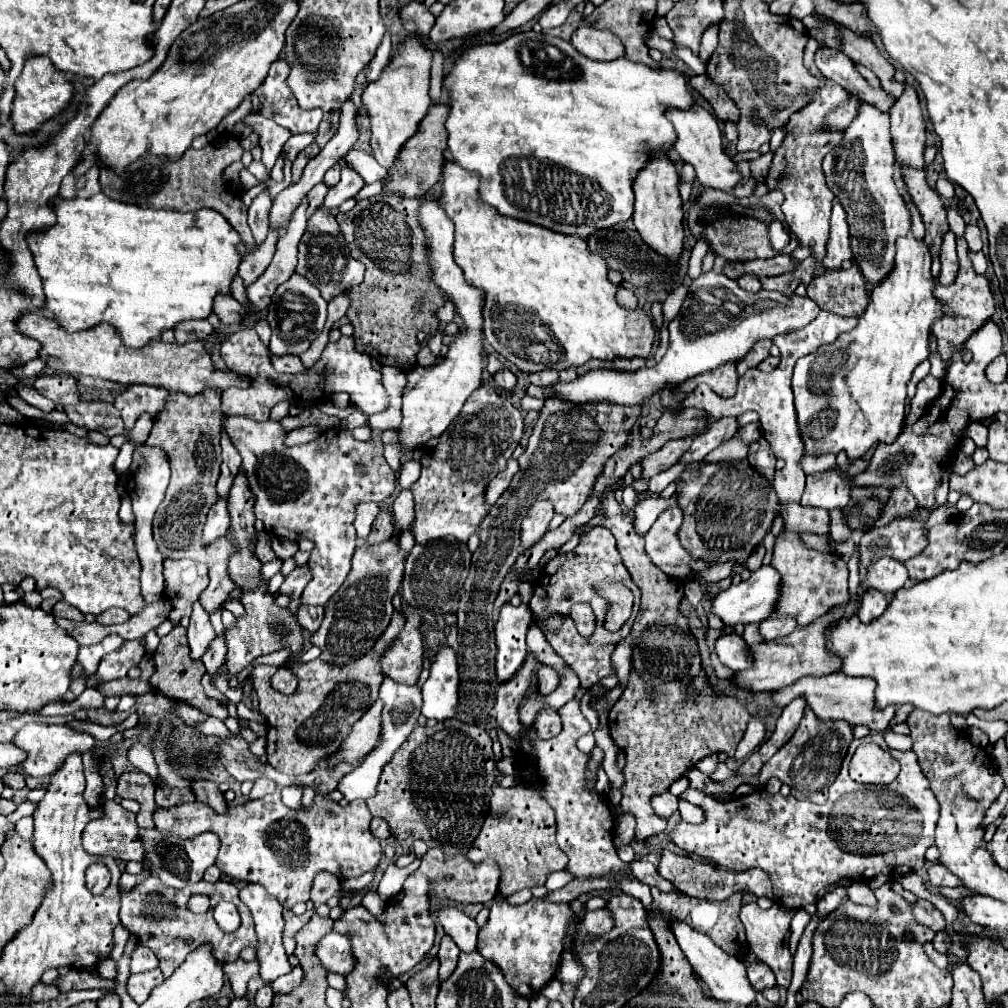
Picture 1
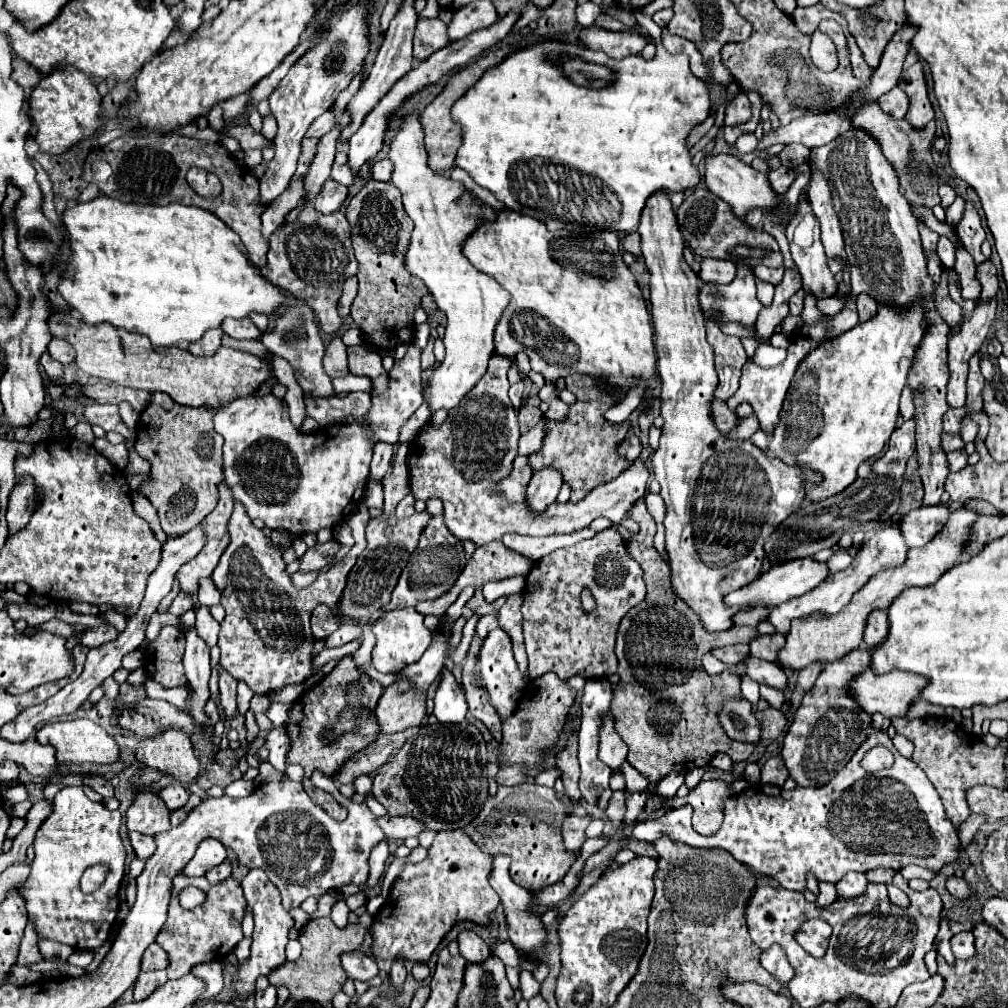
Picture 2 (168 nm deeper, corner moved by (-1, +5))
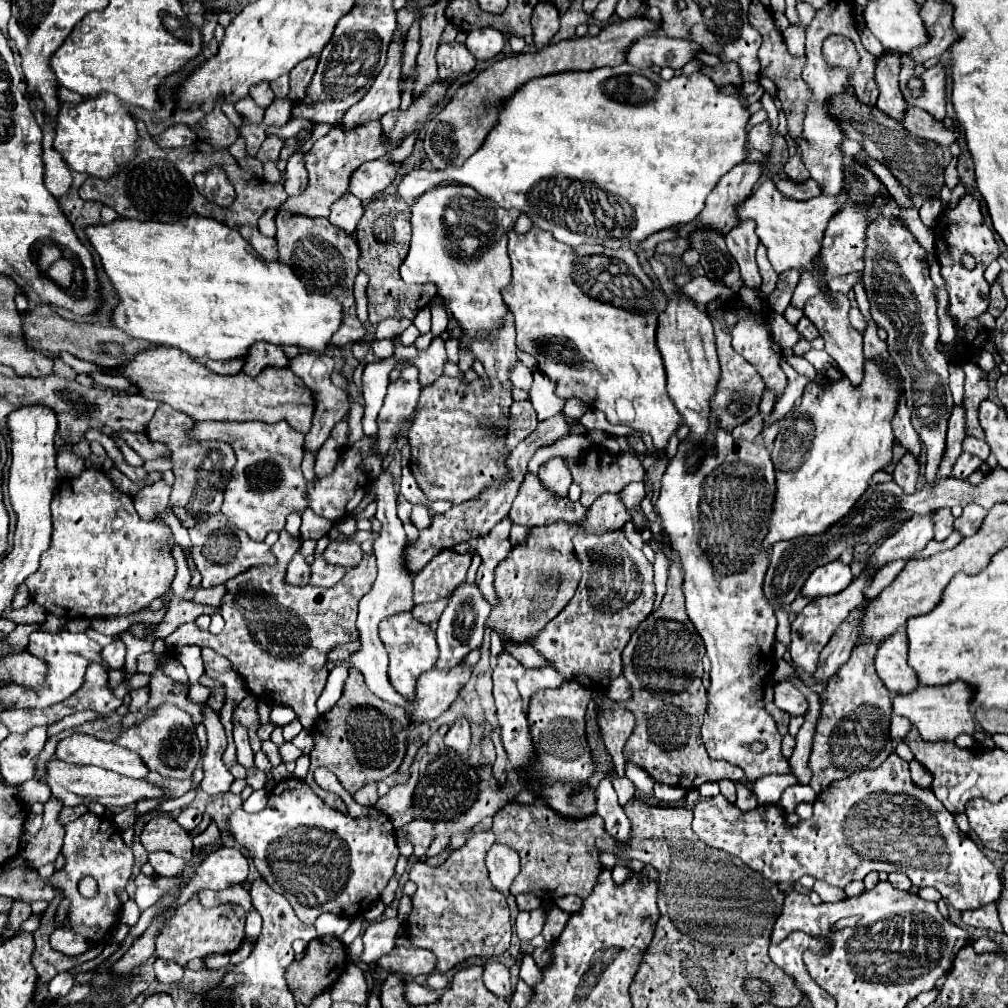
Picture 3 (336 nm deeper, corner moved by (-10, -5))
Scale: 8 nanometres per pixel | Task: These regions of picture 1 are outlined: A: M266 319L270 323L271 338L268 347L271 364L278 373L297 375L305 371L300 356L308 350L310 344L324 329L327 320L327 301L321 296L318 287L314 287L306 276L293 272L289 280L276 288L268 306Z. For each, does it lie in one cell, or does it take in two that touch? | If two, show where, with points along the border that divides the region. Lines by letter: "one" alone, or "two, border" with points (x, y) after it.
A: two, border (270, 354), (295, 354), (298, 357)

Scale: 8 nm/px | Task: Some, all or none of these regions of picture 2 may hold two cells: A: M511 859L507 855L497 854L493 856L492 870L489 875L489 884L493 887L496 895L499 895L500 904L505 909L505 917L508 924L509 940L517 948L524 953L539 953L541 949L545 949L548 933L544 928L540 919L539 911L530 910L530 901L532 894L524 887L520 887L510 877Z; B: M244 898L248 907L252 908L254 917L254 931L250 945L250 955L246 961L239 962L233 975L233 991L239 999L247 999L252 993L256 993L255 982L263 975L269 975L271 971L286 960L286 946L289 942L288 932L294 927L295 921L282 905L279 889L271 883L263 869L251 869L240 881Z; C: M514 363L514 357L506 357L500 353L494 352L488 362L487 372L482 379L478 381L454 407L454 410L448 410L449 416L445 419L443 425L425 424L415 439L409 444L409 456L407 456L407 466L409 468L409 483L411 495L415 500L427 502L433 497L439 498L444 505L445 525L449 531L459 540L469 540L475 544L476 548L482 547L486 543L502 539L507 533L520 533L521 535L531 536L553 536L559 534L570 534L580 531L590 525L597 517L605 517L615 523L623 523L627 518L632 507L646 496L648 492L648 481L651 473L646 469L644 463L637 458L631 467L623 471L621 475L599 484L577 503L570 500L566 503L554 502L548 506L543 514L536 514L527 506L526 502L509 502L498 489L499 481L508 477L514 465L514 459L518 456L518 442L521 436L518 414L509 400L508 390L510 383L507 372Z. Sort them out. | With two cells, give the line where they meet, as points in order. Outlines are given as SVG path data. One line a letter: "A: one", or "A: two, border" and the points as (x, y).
A: one
B: one
C: one

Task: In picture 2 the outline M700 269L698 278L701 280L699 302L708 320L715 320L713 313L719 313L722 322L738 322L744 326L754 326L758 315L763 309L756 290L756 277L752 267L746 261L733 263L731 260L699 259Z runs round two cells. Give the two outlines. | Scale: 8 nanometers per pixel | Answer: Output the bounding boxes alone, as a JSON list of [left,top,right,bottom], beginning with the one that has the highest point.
[[698,259,736,285],[698,261,764,326]]

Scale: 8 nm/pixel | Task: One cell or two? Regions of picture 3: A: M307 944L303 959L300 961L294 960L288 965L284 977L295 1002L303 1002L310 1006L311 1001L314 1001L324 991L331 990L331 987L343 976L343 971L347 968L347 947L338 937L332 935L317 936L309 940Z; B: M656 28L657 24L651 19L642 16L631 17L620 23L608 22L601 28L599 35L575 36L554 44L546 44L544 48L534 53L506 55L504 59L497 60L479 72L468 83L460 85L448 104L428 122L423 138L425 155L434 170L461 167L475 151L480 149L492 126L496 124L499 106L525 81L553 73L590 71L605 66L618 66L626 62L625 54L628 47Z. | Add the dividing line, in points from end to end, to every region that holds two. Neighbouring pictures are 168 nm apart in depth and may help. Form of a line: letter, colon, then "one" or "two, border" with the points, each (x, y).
A: one
B: one

